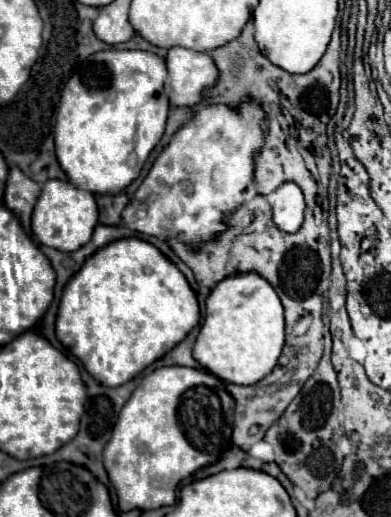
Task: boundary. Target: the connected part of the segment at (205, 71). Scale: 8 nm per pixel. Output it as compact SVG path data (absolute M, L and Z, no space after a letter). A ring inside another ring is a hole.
M172 47L166 55L168 79L166 95L170 105L194 105L200 99L202 89L210 87L218 75L210 53L196 53L184 47Z

